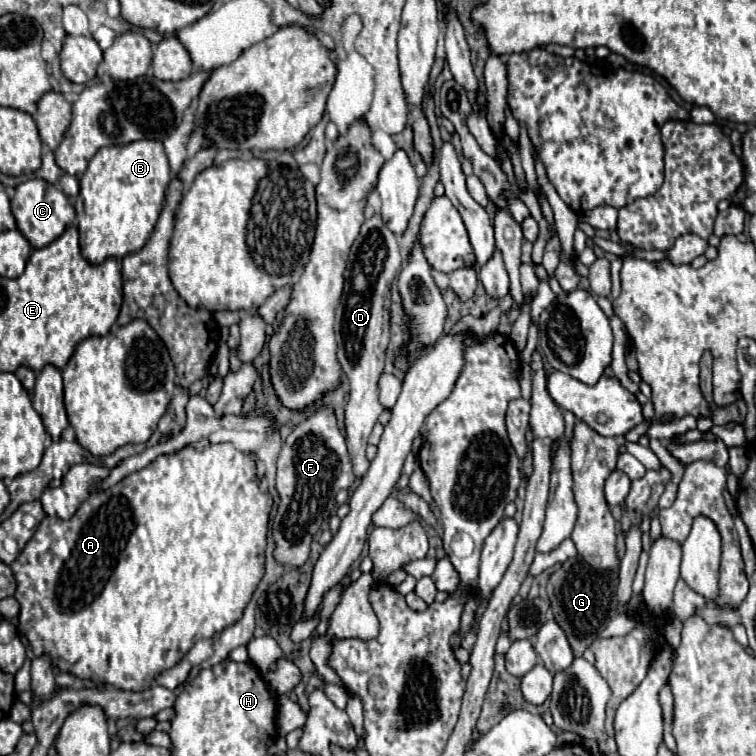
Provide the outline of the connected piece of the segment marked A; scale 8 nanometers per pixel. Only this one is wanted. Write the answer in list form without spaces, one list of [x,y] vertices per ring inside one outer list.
[[[231,443],[209,445],[205,451],[185,447],[175,455],[161,455],[145,469],[131,473],[117,485],[93,493],[87,501],[79,505],[77,513],[71,519],[63,521],[55,517],[45,517],[41,521],[27,547],[19,553],[15,563],[9,565],[17,581],[17,591],[13,597],[21,607],[19,629],[29,639],[37,657],[49,655],[55,667],[75,675],[77,679],[89,679],[97,685],[103,683],[105,687],[123,691],[145,691],[161,675],[161,671],[175,667],[199,639],[223,631],[225,627],[235,623],[239,615],[243,615],[243,607],[249,603],[253,591],[263,577],[269,511],[271,499],[267,499],[267,495],[263,495],[263,491],[259,489],[259,481],[255,477],[255,461],[251,459],[251,455],[237,451]]]

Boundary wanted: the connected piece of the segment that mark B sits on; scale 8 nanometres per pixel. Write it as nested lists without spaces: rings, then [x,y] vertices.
[[[141,139],[125,147],[99,149],[89,161],[75,203],[79,245],[85,261],[99,265],[109,257],[121,259],[137,253],[155,229],[169,181],[171,171],[161,141]]]

